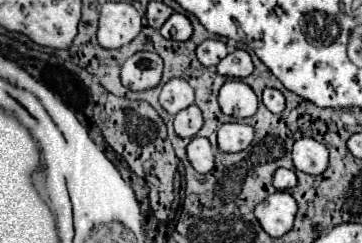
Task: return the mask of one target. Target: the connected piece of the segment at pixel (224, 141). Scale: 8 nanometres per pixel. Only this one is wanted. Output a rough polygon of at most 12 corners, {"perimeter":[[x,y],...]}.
{"perimeter":[[225,123],[217,131],[221,151],[237,153],[251,145],[245,123]]}

